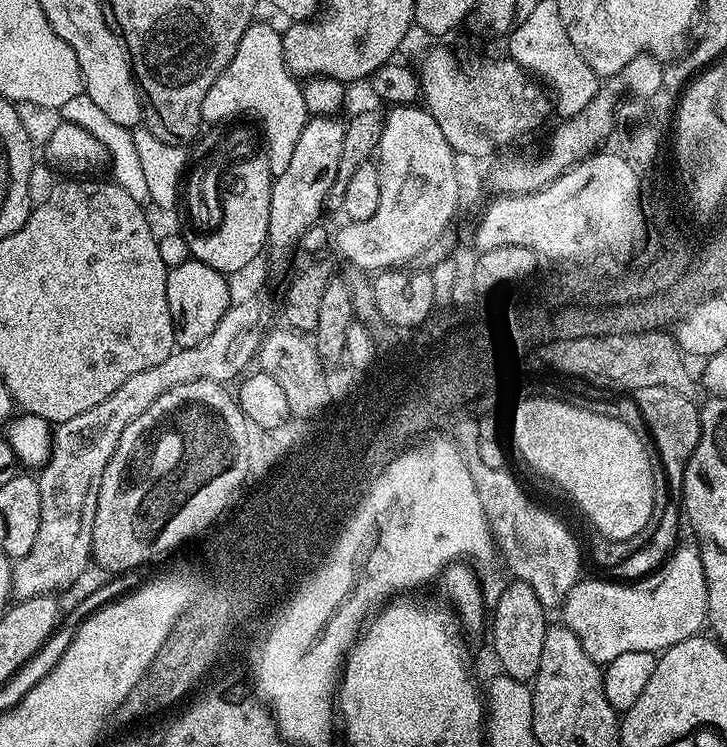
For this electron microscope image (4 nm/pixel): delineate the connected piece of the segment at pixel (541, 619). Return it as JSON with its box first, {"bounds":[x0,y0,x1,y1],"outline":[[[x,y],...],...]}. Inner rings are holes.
{"bounds":[490,579,550,682],"outline":[[[513,579],[505,587],[502,598],[496,600],[490,612],[490,632],[492,628],[492,648],[503,675],[525,682],[535,681],[542,662],[542,642],[546,642],[546,630],[550,626],[550,620],[544,615],[544,603],[532,587],[521,580]]]}

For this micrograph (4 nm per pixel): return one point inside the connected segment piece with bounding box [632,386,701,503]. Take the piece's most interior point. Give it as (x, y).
(673, 421)

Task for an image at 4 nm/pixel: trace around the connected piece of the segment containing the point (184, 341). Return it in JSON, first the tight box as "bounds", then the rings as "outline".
{"bounds":[166,258,234,349],"outline":[[[191,258],[168,269],[166,306],[170,306],[177,349],[198,347],[200,342],[214,332],[234,300],[231,290],[228,289],[228,280],[229,277],[214,270],[214,266],[206,266],[206,262]]]}

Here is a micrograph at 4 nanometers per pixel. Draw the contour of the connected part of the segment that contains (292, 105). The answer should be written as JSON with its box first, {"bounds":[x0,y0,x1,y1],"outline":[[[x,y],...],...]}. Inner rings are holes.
{"bounds":[202,23,310,177],"outline":[[[252,23],[246,30],[246,34],[242,34],[242,42],[238,42],[238,50],[234,54],[234,58],[230,58],[226,70],[222,70],[222,74],[218,74],[214,86],[210,86],[210,90],[206,90],[206,99],[202,101],[202,114],[205,118],[240,116],[243,112],[253,112],[254,115],[260,116],[261,122],[264,123],[264,136],[268,139],[266,155],[270,162],[272,175],[275,177],[284,173],[290,166],[290,158],[294,155],[294,146],[298,143],[298,138],[302,135],[306,122],[310,119],[310,113],[304,101],[301,81],[288,71],[284,61],[281,33],[275,32],[268,24],[260,23]]]}

